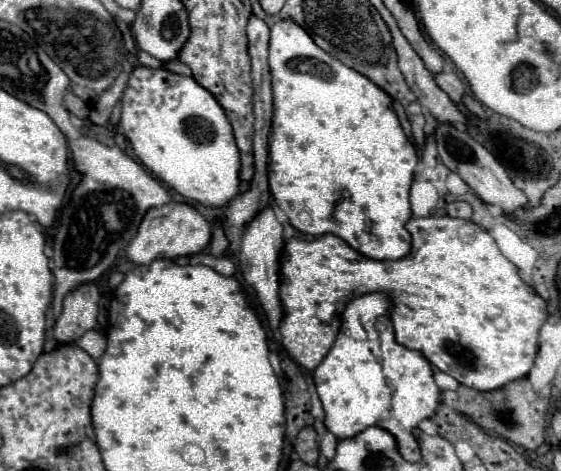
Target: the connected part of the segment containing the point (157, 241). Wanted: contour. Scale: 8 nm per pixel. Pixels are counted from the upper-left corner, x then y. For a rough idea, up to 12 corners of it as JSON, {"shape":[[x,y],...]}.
{"shape":[[187,203],[149,209],[127,259],[203,251],[211,225]]}

